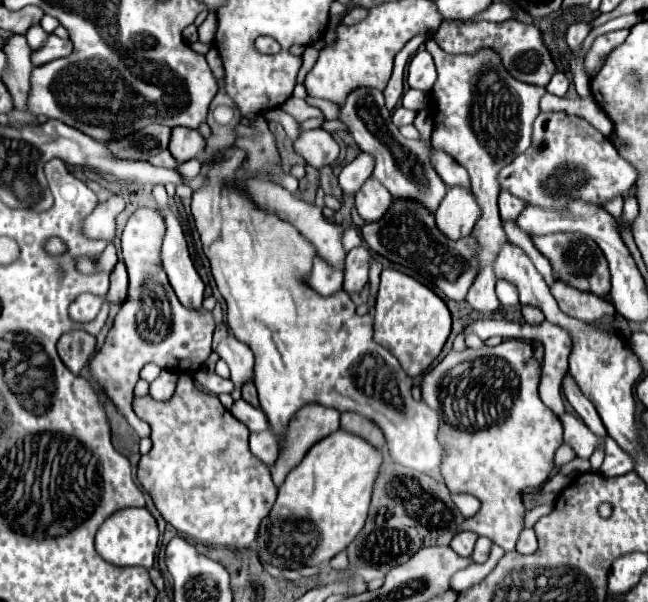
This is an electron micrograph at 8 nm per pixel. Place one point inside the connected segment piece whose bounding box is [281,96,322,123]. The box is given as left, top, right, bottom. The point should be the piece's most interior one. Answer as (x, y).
(298, 108)

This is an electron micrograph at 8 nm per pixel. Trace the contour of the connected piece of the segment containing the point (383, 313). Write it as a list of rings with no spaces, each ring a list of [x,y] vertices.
[[[396,269],[382,271],[374,307],[374,337],[400,361],[410,377],[422,375],[440,355],[450,335],[450,325],[450,311],[432,289]]]

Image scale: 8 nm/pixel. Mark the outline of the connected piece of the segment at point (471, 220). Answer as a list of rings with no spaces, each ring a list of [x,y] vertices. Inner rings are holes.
[[[448,187],[446,197],[436,209],[436,225],[438,229],[452,237],[460,239],[472,233],[476,221],[480,219],[480,205],[476,195],[464,187]]]

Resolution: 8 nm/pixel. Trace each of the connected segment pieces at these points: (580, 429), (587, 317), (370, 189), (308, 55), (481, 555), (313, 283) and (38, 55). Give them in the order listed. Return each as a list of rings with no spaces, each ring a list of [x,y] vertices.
[[[564,413],[560,417],[562,425],[564,425],[564,443],[568,443],[578,457],[584,457],[588,459],[596,447],[596,437],[590,435],[590,429],[574,415],[568,415]]]
[[[554,281],[550,291],[562,313],[584,323],[594,323],[616,315],[616,309],[608,299],[592,297],[592,293],[576,293],[576,289],[568,289],[568,285],[560,285],[560,281]]]
[[[368,179],[356,195],[356,209],[364,221],[376,221],[376,217],[382,217],[390,203],[392,195],[388,193],[388,189],[372,179]]]
[[[306,47],[304,55],[302,55],[304,63],[302,63],[300,73],[298,73],[298,83],[302,83],[302,81],[304,81],[304,77],[306,77],[306,73],[308,73],[308,69],[310,69],[310,67],[314,65],[314,61],[316,61],[316,57],[318,57],[318,51],[316,51],[316,49],[312,49],[312,47]]]
[[[479,536],[476,541],[476,547],[474,547],[474,553],[472,553],[472,559],[474,563],[484,563],[489,558],[490,549],[492,549],[493,541],[485,536]]]
[[[314,259],[312,271],[306,275],[304,281],[322,297],[330,297],[342,291],[342,273],[336,273],[336,269],[328,269],[328,265],[324,265],[324,261],[320,259]]]
[[[50,33],[46,43],[40,49],[32,51],[32,63],[34,65],[44,65],[44,63],[50,63],[54,59],[66,57],[70,53],[72,53],[72,41],[70,39],[60,39],[54,33]]]

